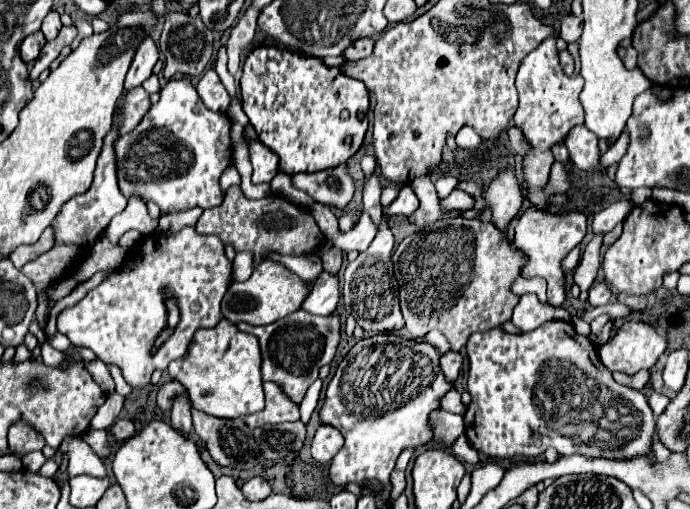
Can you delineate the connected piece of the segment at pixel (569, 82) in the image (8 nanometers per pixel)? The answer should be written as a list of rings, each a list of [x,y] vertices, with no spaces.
[[[555,36],[541,42],[539,48],[535,48],[533,54],[529,54],[523,60],[523,64],[517,72],[519,108],[513,116],[513,120],[515,120],[515,126],[521,128],[525,138],[533,144],[533,152],[529,152],[523,160],[523,172],[525,172],[531,204],[535,204],[537,208],[545,208],[545,204],[549,204],[549,202],[553,202],[553,204],[565,204],[567,202],[567,198],[563,194],[545,196],[541,192],[541,188],[547,184],[549,170],[553,164],[553,154],[549,152],[549,148],[555,142],[565,140],[567,132],[575,124],[581,124],[585,118],[585,110],[583,110],[583,104],[579,100],[581,88],[583,88],[581,76],[565,76],[565,72],[561,70],[559,58],[557,58]]]

